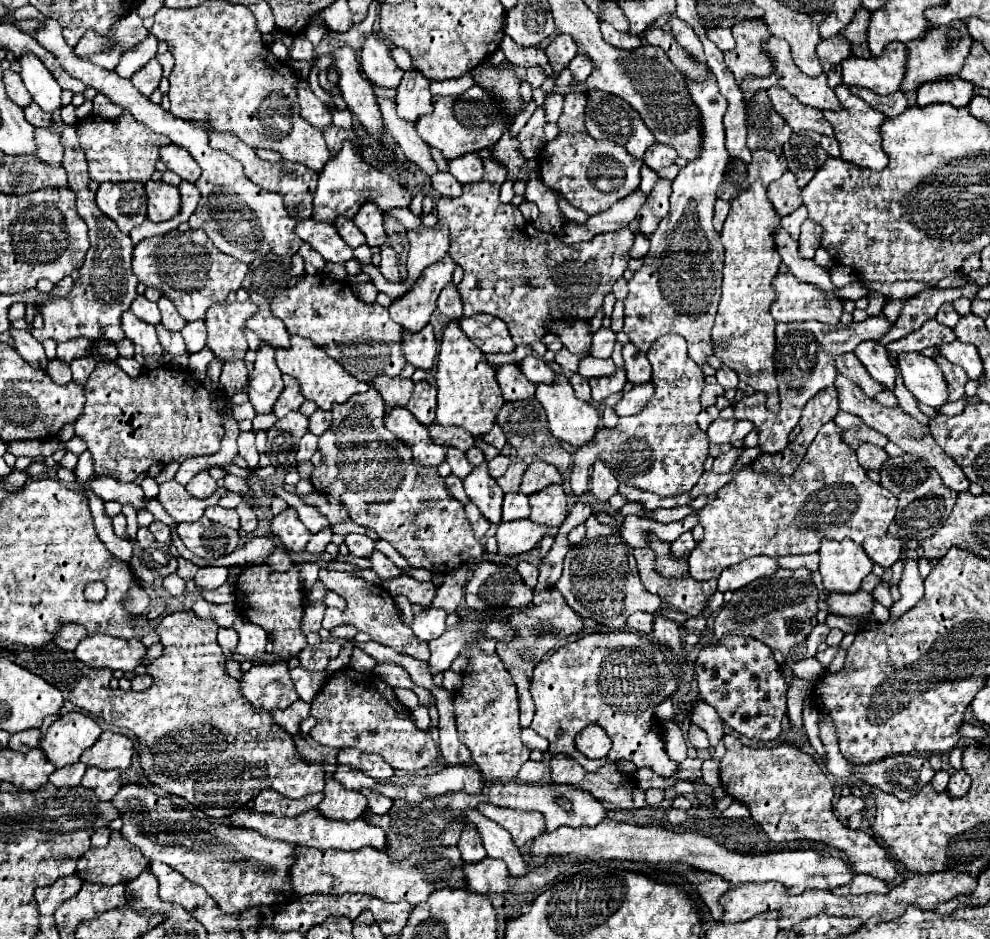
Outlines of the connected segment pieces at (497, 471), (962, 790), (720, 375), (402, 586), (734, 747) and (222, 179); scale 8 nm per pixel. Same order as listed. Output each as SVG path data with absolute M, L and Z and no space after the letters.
M499 454L497 458L493 458L489 464L489 476L491 478L499 478L499 476L503 476L503 472L507 470L507 466L509 466L509 458L507 456L503 456L503 454Z
M959 770L959 772L955 772L955 774L951 776L949 786L947 786L947 794L949 794L951 798L961 798L961 796L965 796L965 794L969 792L969 784L971 784L969 774L967 774L965 770Z
M727 366L719 368L717 374L715 374L715 378L717 378L717 382L719 382L725 390L727 390L727 388L737 388L737 382L739 382L737 374L735 374L731 368L727 368Z
M399 576L399 578L391 578L391 580L383 580L381 582L383 588L387 588L393 596L401 594L405 596L411 604L417 604L421 608L431 608L431 602L435 598L435 584L433 582L417 582L411 576Z
M725 734L725 746L727 752L720 764L720 779L725 792L743 802L753 820L761 824L761 828L767 832L767 836L775 842L785 842L785 840L819 840L823 844L831 844L842 852L845 852L848 861L851 862L853 870L859 874L869 874L877 876L883 882L893 882L897 878L897 866L895 860L889 858L889 854L877 844L877 840L863 830L851 830L847 828L833 810L833 786L827 778L827 774L821 770L821 766L807 754L803 754L795 746L777 746L777 748L747 748L739 744L739 738Z
M23 6L23 8L19 8L19 12L11 12L11 16L27 16L27 18L43 20L43 32L39 32L39 36L35 36L35 40L59 60L61 68L65 72L69 72L69 76L73 76L73 78L81 80L85 86L91 86L97 92L105 94L115 104L129 110L135 116L135 120L147 124L157 134L169 136L173 144L183 146L197 160L197 164L203 170L199 182L195 182L195 186L201 190L201 200L199 200L197 210L189 218L191 228L205 230L207 236L213 240L213 244L221 252L237 258L245 264L251 264L257 256L265 256L269 252L281 254L281 256L297 254L303 240L299 240L299 236L295 234L297 222L291 220L291 216L287 214L287 210L283 206L283 198L275 192L265 192L263 188L253 184L245 176L243 166L235 158L227 156L225 152L215 152L209 146L209 138L207 138L205 130L193 126L189 120L179 120L179 118L169 116L169 112L165 112L159 104L153 104L149 98L139 94L133 88L131 80L123 80L115 72L95 66L83 58L75 58L73 48L67 46L67 42L63 40L59 24L55 20L43 18L43 14L39 10L35 10L33 6Z

